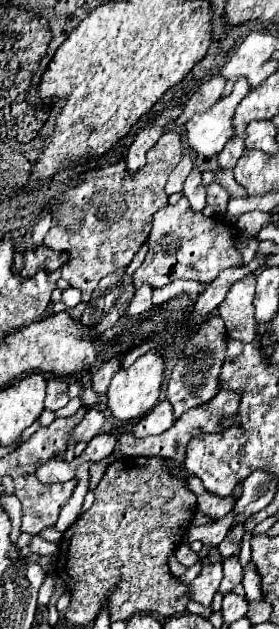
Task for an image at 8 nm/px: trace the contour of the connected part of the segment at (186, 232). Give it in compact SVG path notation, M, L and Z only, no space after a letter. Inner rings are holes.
M182 197L176 205L166 205L152 219L152 231L148 235L148 255L140 269L132 275L132 283L138 289L142 283L150 287L164 287L174 279L194 279L210 283L218 277L220 271L228 267L242 265L242 253L236 249L238 229L230 229L220 219L216 223L214 217L206 217L202 213L194 213L186 197Z

